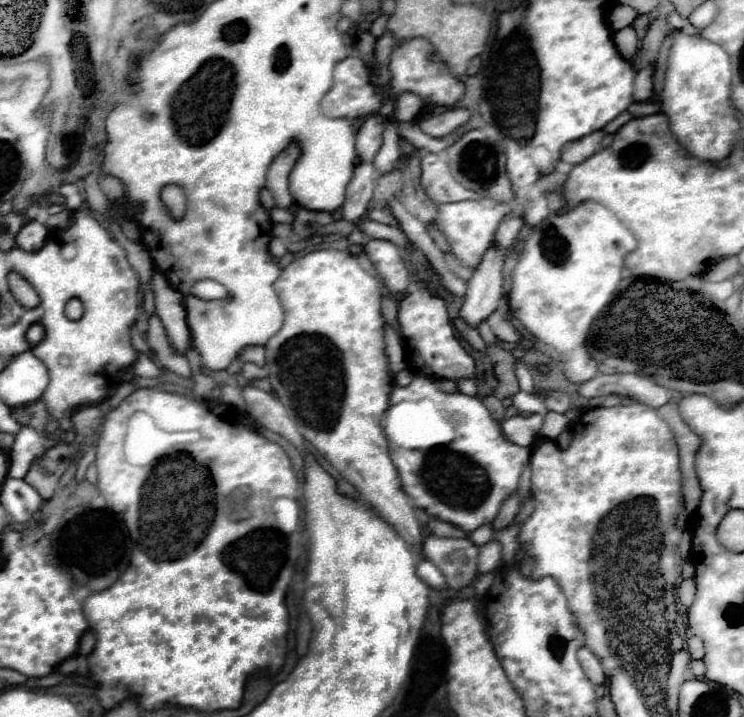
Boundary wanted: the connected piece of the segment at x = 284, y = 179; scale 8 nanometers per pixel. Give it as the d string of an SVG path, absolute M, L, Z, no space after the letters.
M292 143L286 151L282 151L270 165L266 175L266 189L272 193L276 207L290 207L294 205L294 199L288 191L288 175L292 171L294 161L298 159L300 149Z

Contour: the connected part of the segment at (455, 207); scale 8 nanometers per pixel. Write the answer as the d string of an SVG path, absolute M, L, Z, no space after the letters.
M458 201L458 203L444 203L438 205L438 213L432 221L436 229L440 229L450 245L450 253L468 269L476 269L482 261L486 249L496 243L496 229L500 221L512 211L512 205L484 205L482 201Z

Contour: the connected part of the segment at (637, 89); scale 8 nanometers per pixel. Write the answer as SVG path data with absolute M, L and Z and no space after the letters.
M644 67L638 71L636 81L634 81L634 101L648 101L654 95L654 67Z

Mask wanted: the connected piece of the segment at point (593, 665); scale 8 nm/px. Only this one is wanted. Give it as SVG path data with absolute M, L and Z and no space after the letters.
M580 647L580 649L578 649L578 661L580 661L580 665L582 665L586 677L588 677L594 685L602 685L602 683L606 681L604 671L602 671L602 665L600 665L598 657L596 657L590 649Z

